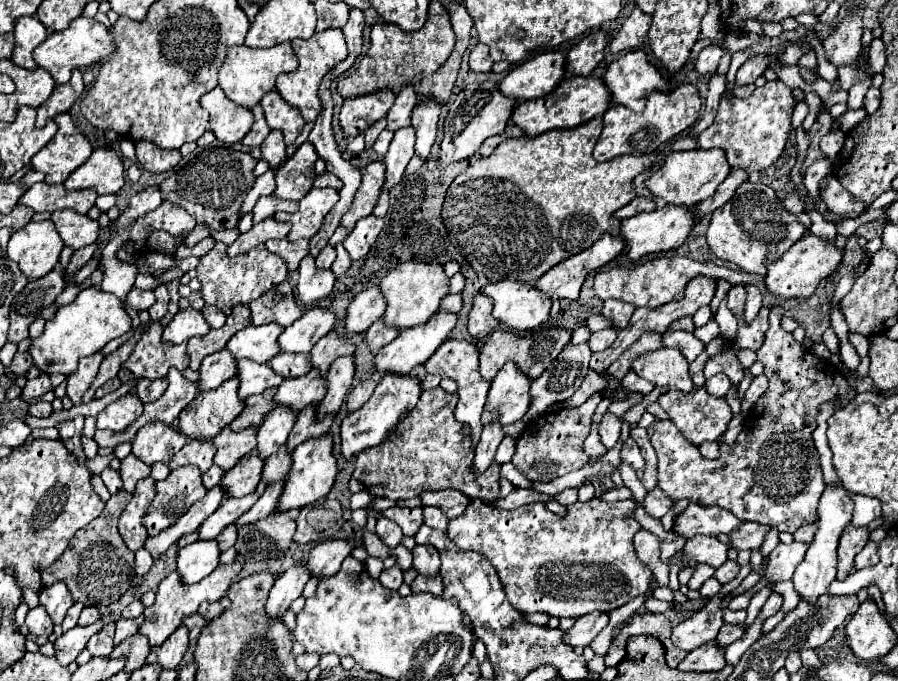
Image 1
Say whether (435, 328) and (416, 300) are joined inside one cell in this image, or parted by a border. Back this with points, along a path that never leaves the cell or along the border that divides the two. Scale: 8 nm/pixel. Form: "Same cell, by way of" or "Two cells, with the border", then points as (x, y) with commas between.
Two cells, with the border (400, 331), (425, 324), (431, 316), (434, 316), (440, 310)

